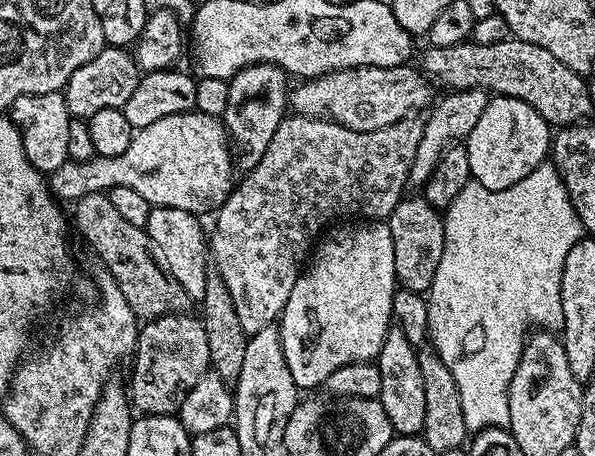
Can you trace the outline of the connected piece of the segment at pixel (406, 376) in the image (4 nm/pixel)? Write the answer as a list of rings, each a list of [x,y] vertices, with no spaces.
[[[395,327],[386,331],[386,339],[382,339],[382,351],[376,356],[375,365],[382,375],[382,391],[378,400],[382,403],[382,411],[386,411],[386,419],[390,419],[393,434],[402,437],[414,437],[423,434],[426,423],[426,387],[422,387],[422,367],[417,346],[406,339],[406,334]]]

